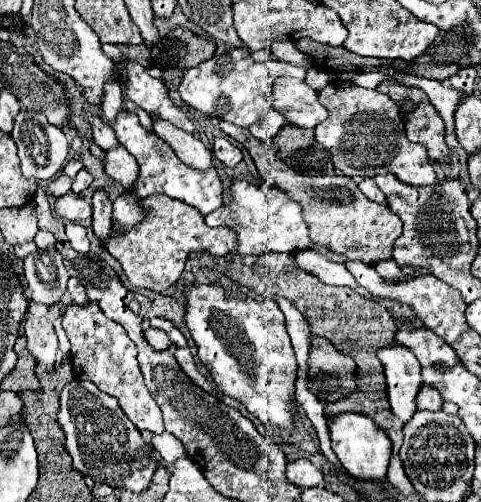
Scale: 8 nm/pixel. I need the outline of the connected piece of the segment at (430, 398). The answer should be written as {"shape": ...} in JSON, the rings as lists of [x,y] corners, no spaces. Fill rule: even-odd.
{"shape":[[[422,384],[420,392],[416,396],[416,406],[418,406],[418,410],[438,412],[438,410],[442,410],[442,396],[440,396],[440,392],[436,392],[436,388],[428,388],[426,384]]]}

